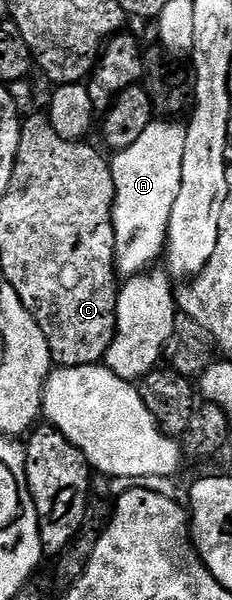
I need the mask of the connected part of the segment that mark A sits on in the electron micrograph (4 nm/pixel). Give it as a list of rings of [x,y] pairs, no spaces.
[[[174,119],[151,121],[132,147],[115,152],[110,161],[114,180],[114,267],[119,278],[145,274],[167,248],[167,229],[172,207],[180,195],[184,158],[186,125],[178,123]]]

